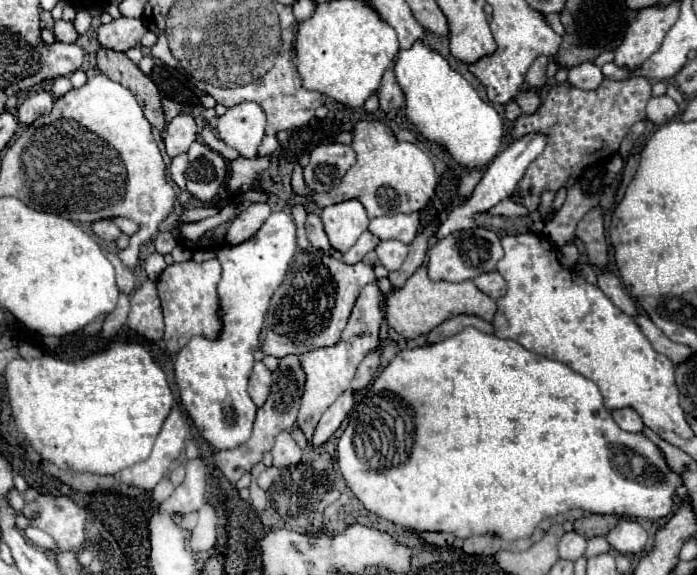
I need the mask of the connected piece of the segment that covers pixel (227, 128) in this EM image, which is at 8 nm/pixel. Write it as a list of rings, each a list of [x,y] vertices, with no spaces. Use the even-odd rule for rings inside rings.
[[[242,102],[218,118],[216,130],[220,140],[236,148],[244,158],[256,158],[256,150],[264,138],[264,126],[264,110],[254,102]]]

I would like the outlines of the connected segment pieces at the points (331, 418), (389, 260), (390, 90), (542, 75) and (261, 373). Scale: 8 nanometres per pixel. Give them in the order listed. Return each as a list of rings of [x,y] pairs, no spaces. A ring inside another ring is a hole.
[[[344,390],[342,396],[338,396],[338,400],[324,412],[324,416],[320,418],[318,422],[318,428],[314,432],[314,438],[312,438],[312,446],[320,446],[324,444],[336,430],[338,426],[342,424],[342,420],[348,416],[348,412],[352,410],[354,406],[354,392],[350,390]]]
[[[386,240],[386,242],[380,242],[378,248],[376,248],[376,254],[378,254],[378,260],[380,264],[386,268],[386,270],[398,270],[400,264],[404,262],[406,254],[408,254],[408,246],[404,246],[402,242],[398,240]]]
[[[392,66],[386,70],[386,74],[382,78],[382,84],[378,88],[378,100],[380,100],[380,110],[384,110],[384,112],[398,110],[404,104],[404,94],[396,82]]]
[[[540,56],[534,60],[534,64],[530,66],[528,74],[526,74],[526,82],[530,88],[544,88],[546,86],[546,66],[548,66],[548,58]]]
[[[256,362],[250,382],[248,382],[248,394],[256,406],[262,406],[266,402],[268,392],[270,392],[270,384],[272,384],[272,372],[262,362]]]

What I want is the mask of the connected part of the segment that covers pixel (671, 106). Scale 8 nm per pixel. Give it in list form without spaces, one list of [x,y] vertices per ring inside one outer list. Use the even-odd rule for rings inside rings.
[[[670,96],[650,98],[646,106],[646,118],[658,126],[670,122],[676,116],[676,112],[678,112],[678,104]]]

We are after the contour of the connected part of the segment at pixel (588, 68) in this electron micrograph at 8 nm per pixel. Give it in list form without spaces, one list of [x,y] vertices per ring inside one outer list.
[[[592,62],[578,64],[568,70],[568,82],[580,90],[594,90],[600,86],[602,80],[604,80],[604,76],[602,76],[600,68],[594,66]]]

